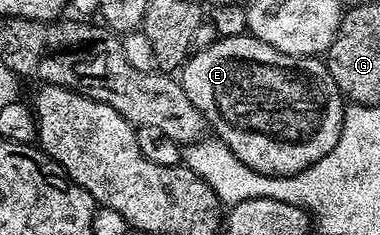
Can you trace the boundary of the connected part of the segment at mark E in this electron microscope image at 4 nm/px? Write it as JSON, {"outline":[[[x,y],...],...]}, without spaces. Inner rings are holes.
{"outline":[[[251,34],[225,36],[216,39],[209,48],[193,51],[188,59],[184,61],[178,79],[182,87],[186,90],[190,102],[194,102],[194,106],[198,106],[198,110],[203,114],[207,127],[211,131],[212,128],[216,131],[213,132],[215,139],[222,141],[234,155],[242,162],[246,162],[246,166],[250,166],[267,176],[292,176],[295,172],[301,172],[304,168],[309,168],[311,164],[318,162],[318,158],[326,158],[326,154],[330,154],[330,150],[334,150],[334,146],[340,137],[346,101],[341,96],[338,86],[330,74],[327,63],[323,59],[314,56],[282,54],[282,50],[278,50],[274,46],[262,42],[259,38]]]}

